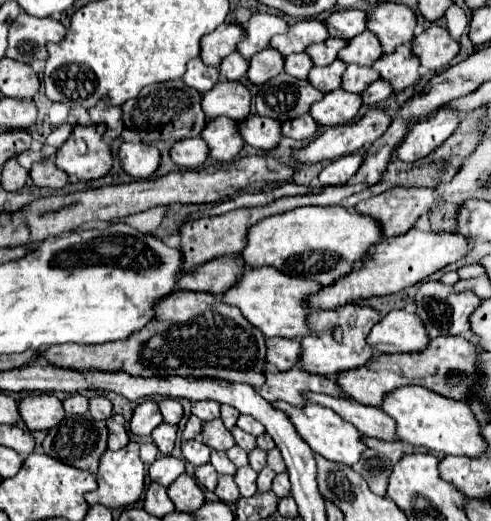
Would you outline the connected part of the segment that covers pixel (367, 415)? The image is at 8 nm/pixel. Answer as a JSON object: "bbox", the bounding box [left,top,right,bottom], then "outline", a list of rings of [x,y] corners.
{"bbox":[307,392,397,442],"outline":[[[309,392],[307,398],[309,398],[309,402],[331,408],[343,420],[353,424],[361,434],[365,434],[369,438],[377,438],[377,440],[385,440],[385,442],[393,442],[397,438],[395,420],[375,406],[365,406],[359,402],[333,398],[327,394],[313,394],[313,392]]]}

